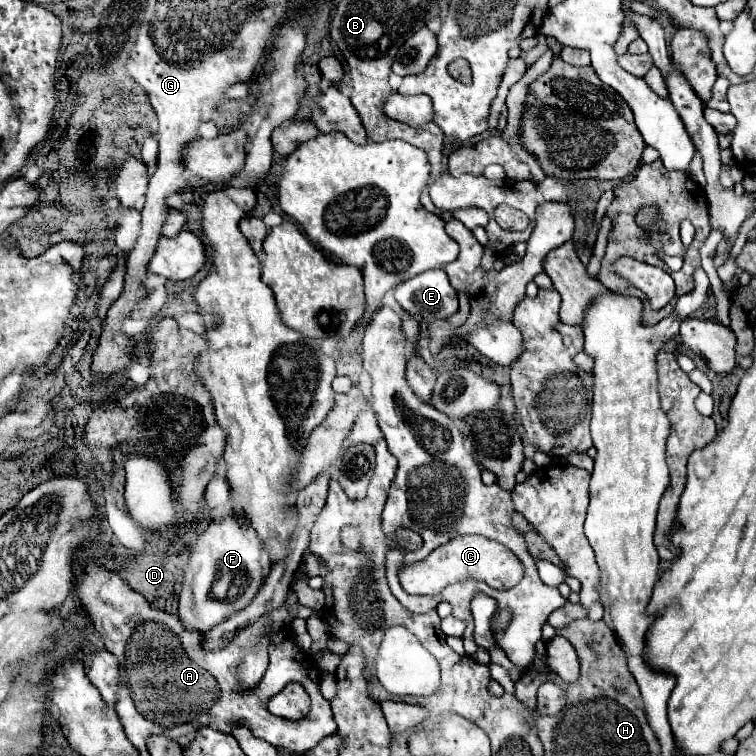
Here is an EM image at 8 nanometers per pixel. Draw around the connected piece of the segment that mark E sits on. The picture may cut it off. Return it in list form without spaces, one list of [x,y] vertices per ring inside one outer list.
[[[441,268],[427,270],[395,288],[403,310],[427,320],[445,320],[457,312],[457,292]]]

